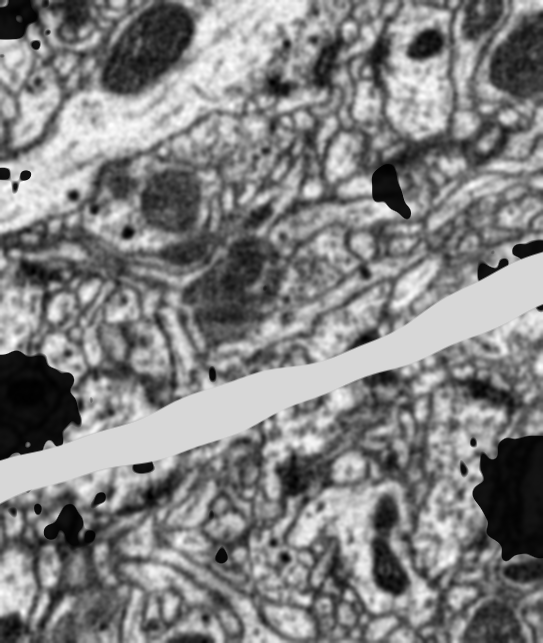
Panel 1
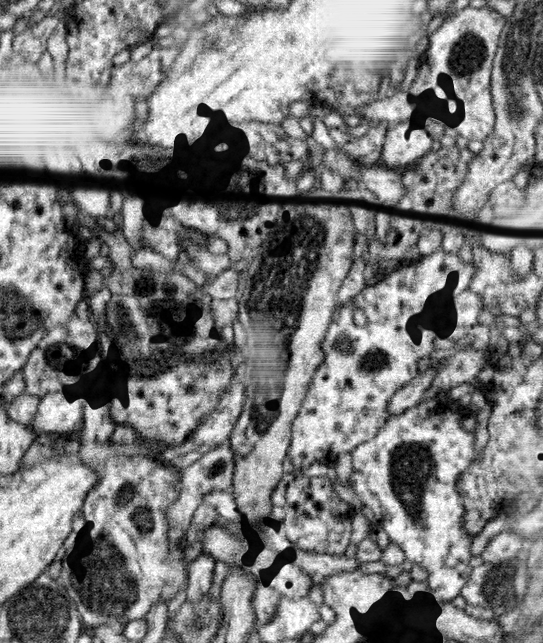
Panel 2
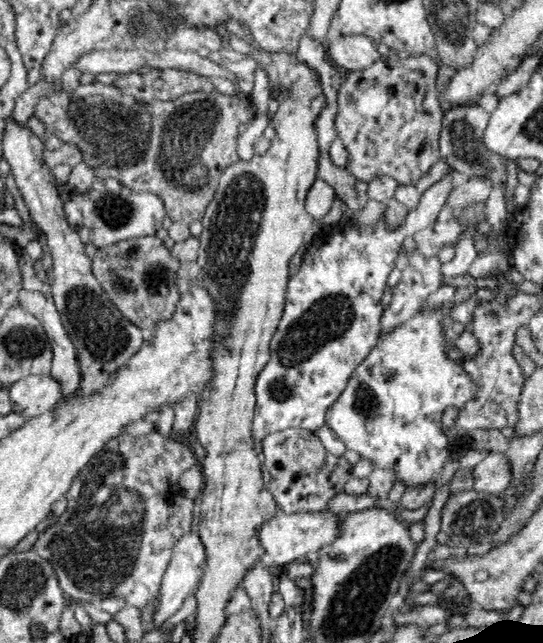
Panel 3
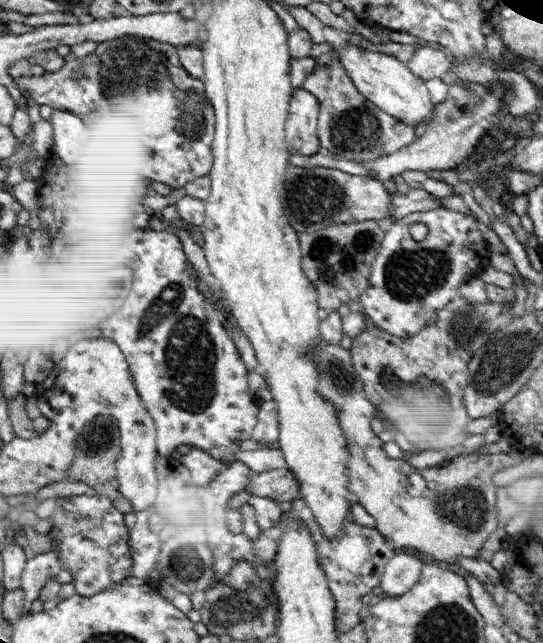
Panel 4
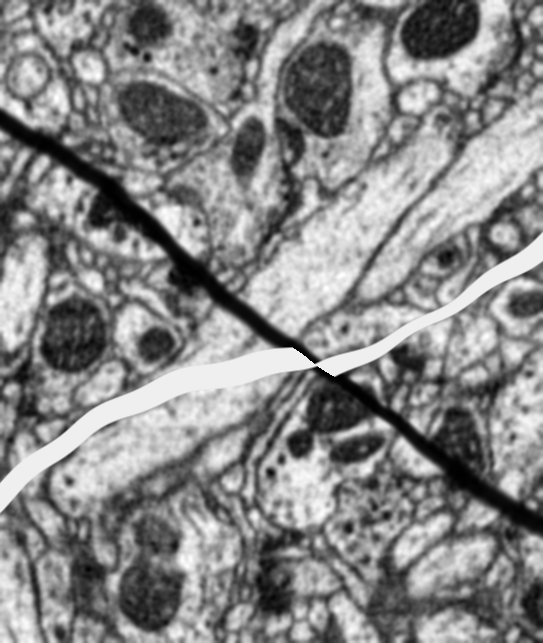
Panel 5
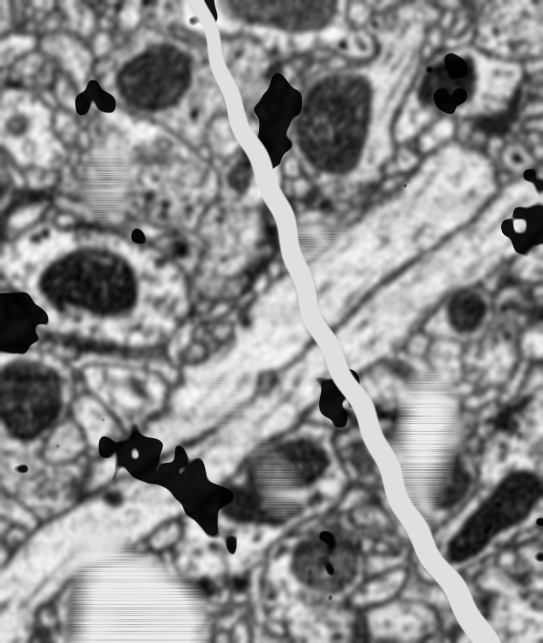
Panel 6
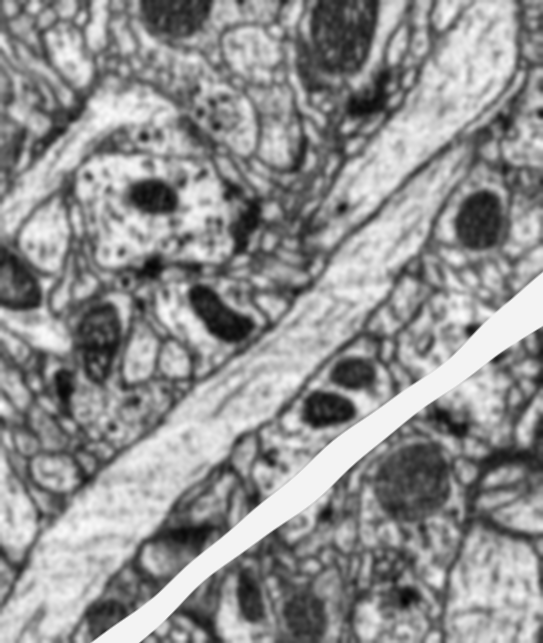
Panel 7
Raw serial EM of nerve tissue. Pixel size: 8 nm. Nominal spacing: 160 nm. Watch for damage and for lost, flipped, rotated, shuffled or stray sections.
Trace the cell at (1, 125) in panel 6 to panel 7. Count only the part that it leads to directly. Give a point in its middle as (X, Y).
(66, 49)

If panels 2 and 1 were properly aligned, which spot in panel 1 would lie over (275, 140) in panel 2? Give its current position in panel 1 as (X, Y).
(221, 132)

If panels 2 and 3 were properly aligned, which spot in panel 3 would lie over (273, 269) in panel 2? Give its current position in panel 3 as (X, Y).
(226, 234)

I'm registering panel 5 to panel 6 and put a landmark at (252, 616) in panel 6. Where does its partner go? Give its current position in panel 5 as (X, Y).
(324, 559)

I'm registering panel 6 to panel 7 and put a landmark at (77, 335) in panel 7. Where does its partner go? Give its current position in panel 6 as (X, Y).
(10, 398)

